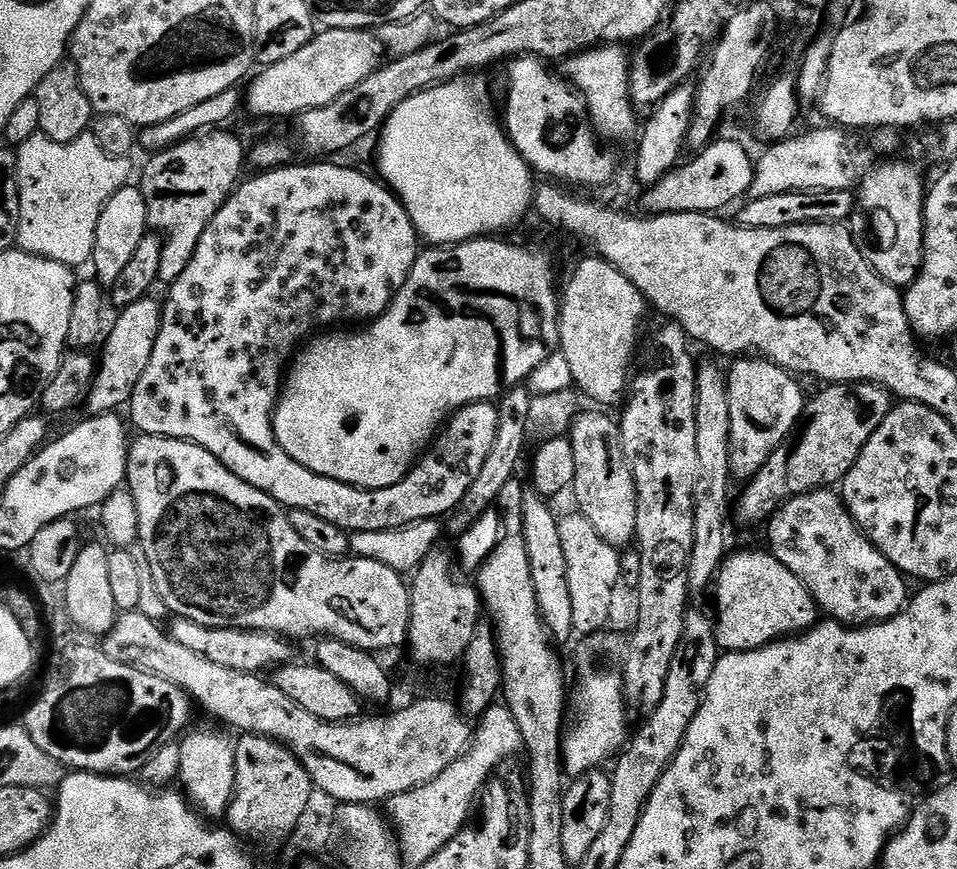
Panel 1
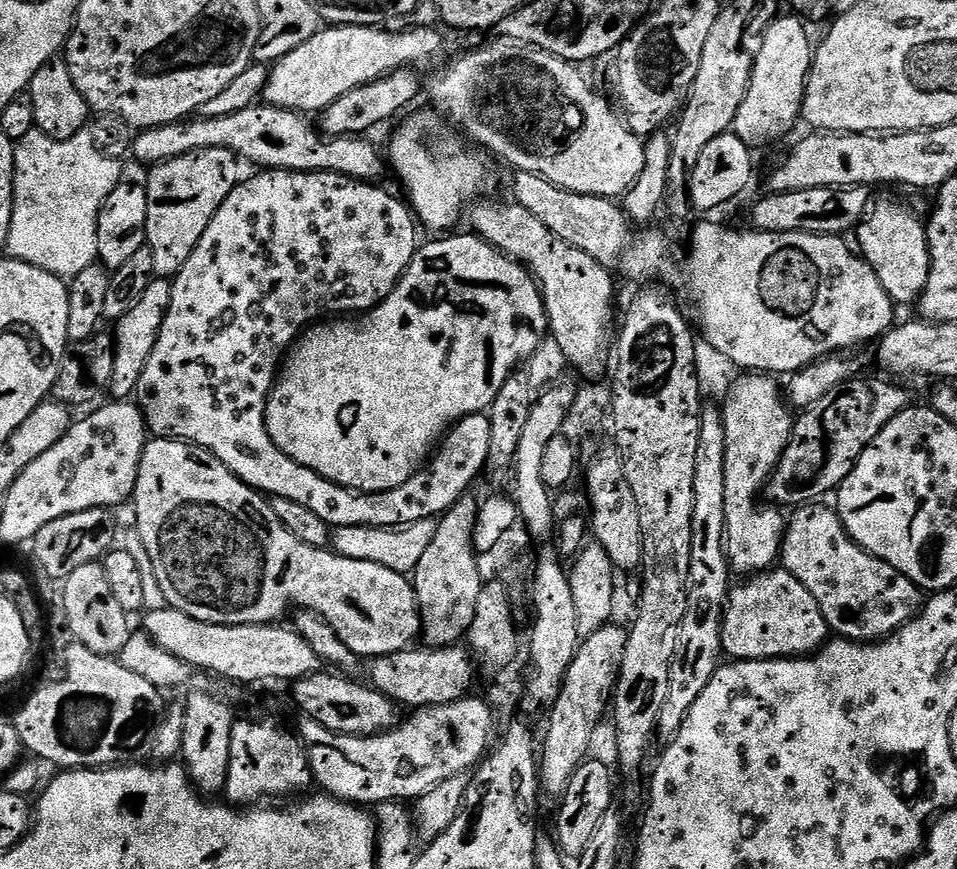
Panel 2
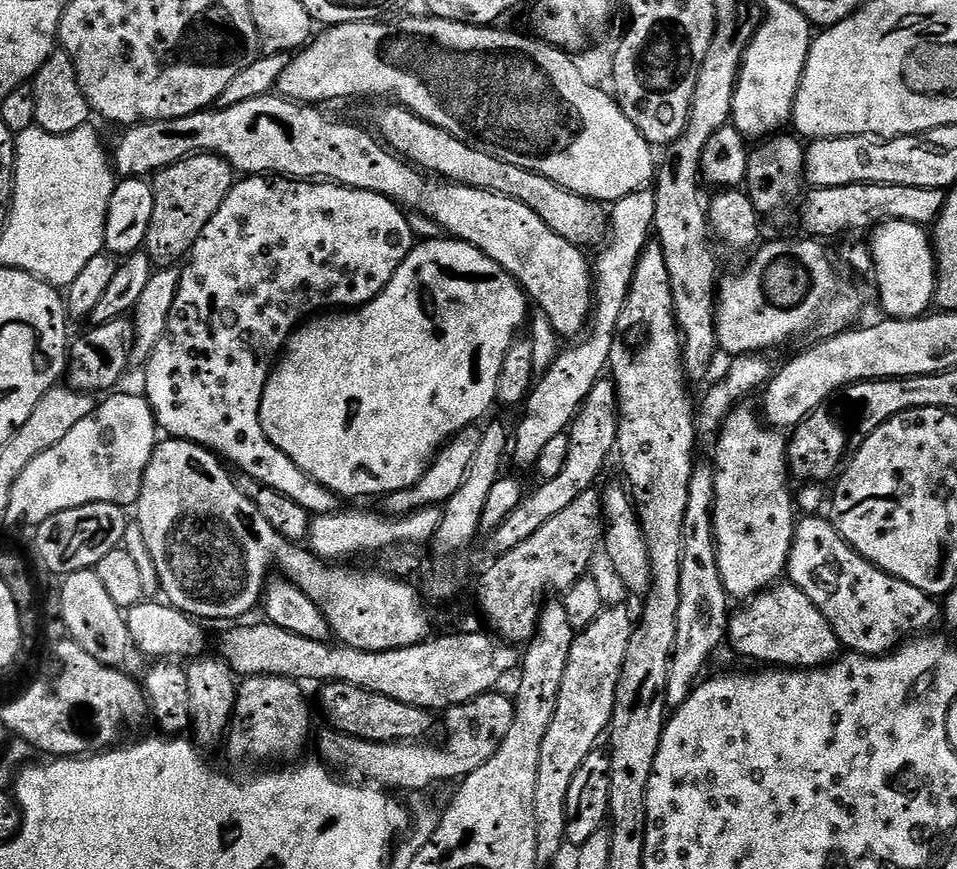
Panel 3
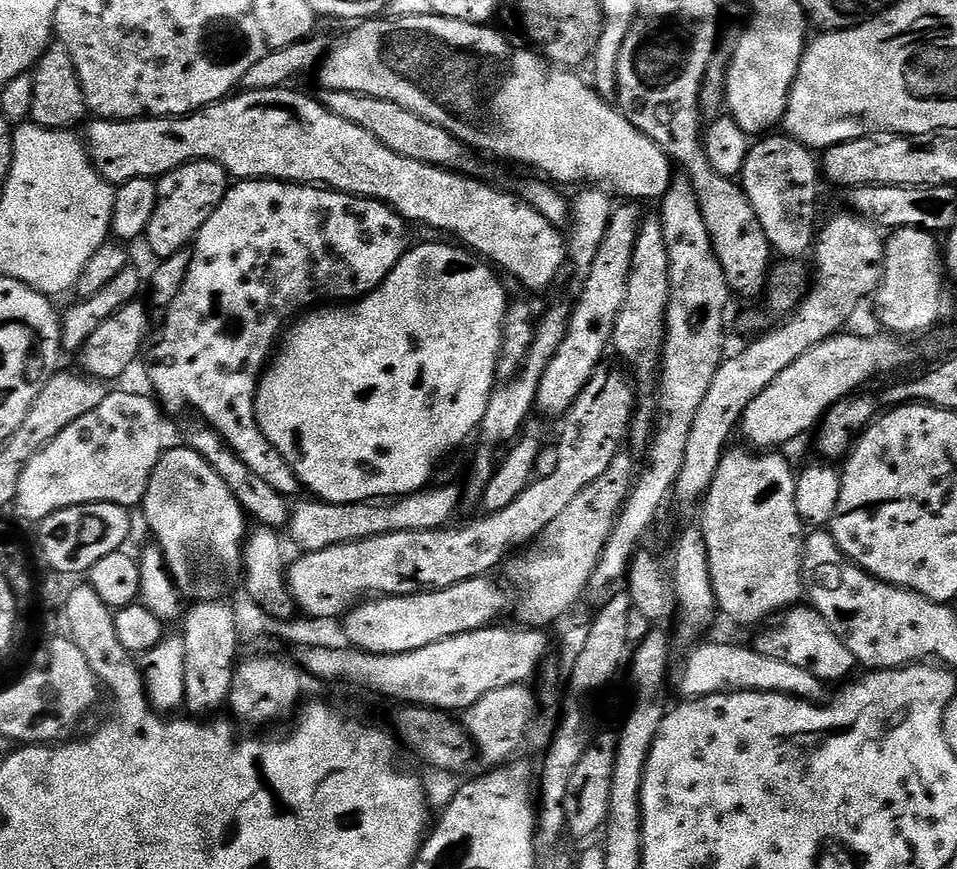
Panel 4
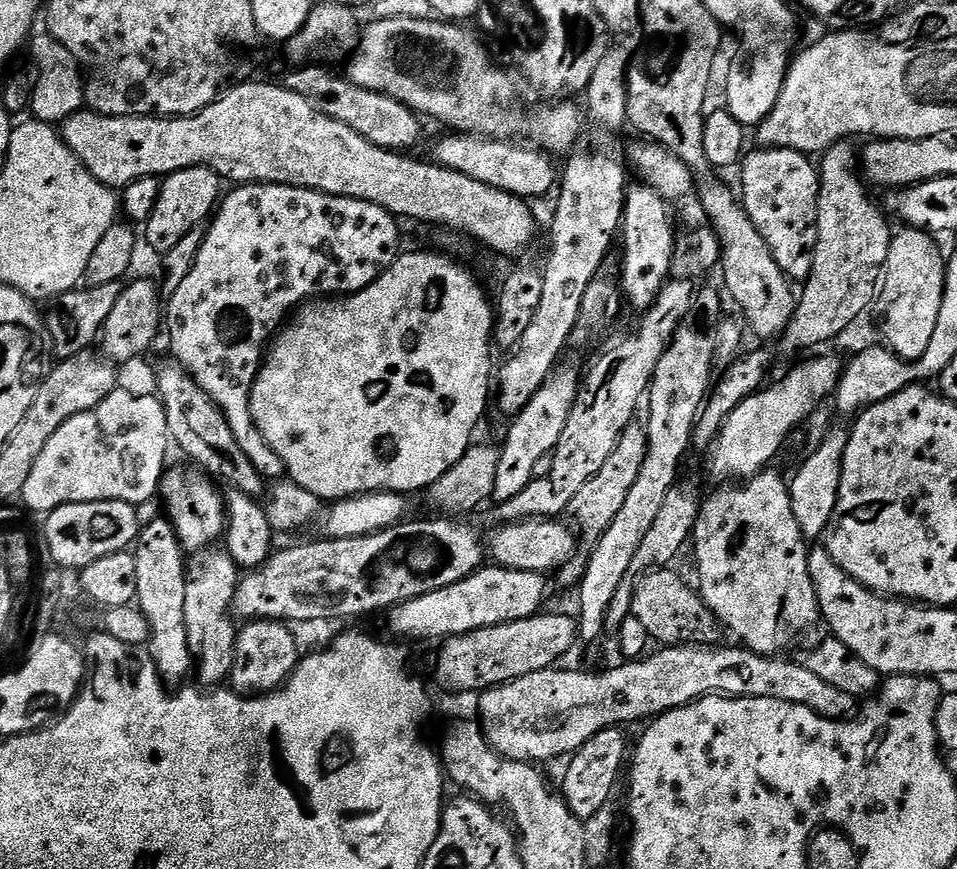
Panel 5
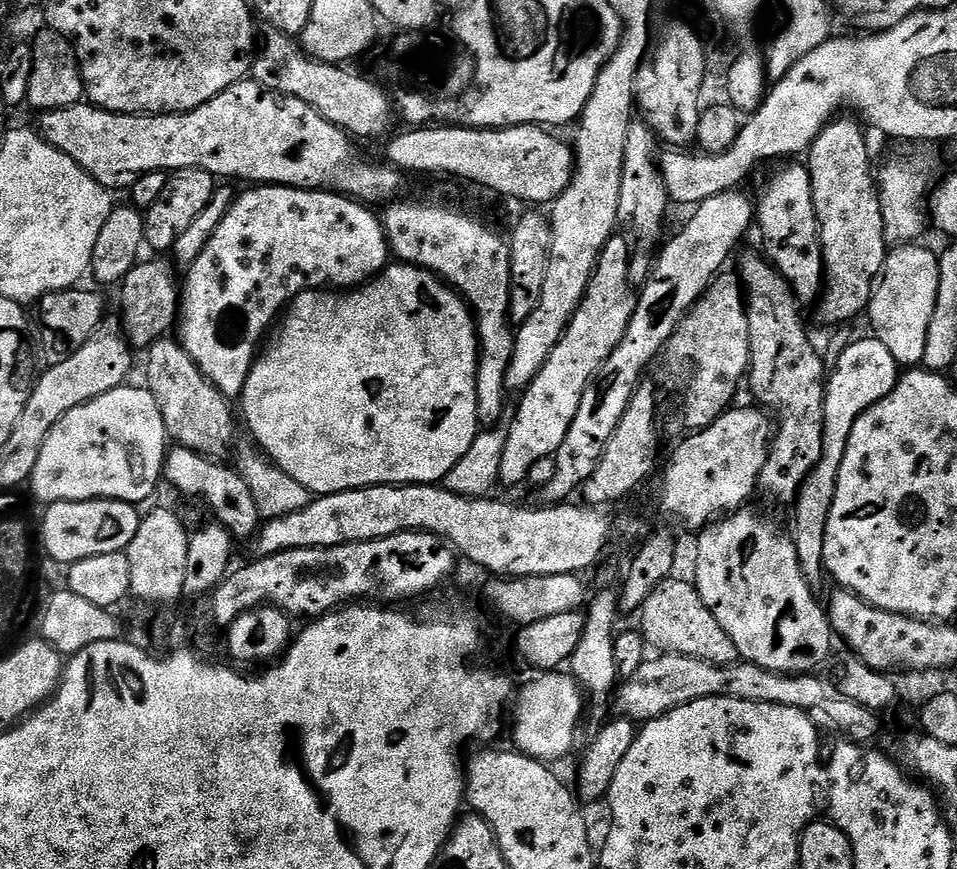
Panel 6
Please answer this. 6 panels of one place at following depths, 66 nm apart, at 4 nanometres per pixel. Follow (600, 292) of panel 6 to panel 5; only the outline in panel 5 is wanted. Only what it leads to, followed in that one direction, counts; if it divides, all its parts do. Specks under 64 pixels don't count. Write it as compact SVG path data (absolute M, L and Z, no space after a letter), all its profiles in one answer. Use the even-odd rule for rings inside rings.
M557 367L548 380L540 387L538 394L530 398L528 405L518 415L511 417L508 437L499 445L500 457L494 474L494 490L492 500L503 502L510 498L518 498L526 486L537 475L538 465L542 458L551 456L558 446L558 438L562 438L562 429L566 426L566 418L574 406L576 396L582 383L581 373L572 368Z

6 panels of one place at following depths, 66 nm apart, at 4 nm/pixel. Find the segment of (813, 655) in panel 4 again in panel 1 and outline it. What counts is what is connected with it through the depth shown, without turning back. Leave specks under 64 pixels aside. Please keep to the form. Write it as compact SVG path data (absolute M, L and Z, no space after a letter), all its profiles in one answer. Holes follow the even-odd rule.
M771 551L734 552L725 559L714 581L716 641L724 652L758 650L813 628L818 609L810 590L796 575Z

